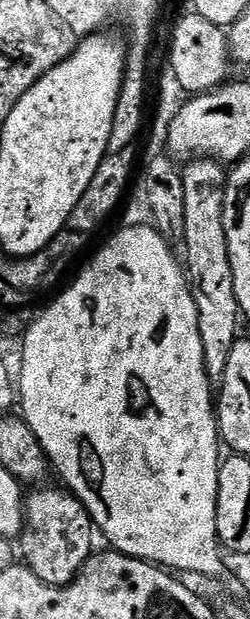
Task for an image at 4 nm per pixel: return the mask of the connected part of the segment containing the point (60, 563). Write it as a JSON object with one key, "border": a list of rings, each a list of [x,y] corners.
{"border":[[[38,486],[28,492],[24,500],[25,522],[21,525],[19,536],[19,555],[24,566],[52,587],[65,587],[83,569],[83,565],[94,554],[93,518],[81,504],[76,495],[68,489]]]}

